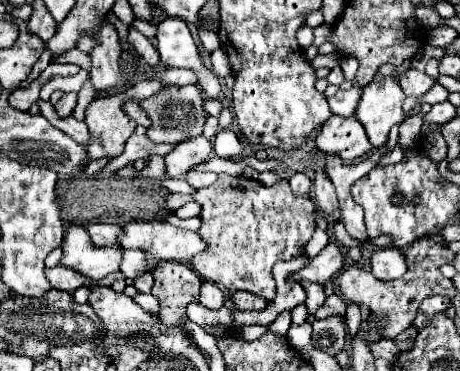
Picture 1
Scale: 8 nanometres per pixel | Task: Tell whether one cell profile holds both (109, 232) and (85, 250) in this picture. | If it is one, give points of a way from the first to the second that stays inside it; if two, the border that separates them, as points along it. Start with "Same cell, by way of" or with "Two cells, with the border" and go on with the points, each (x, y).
Two cells, with the border (83, 226), (87, 230), (87, 233), (89, 234), (91, 241), (95, 245), (98, 245), (99, 247), (108, 247), (118, 244)

